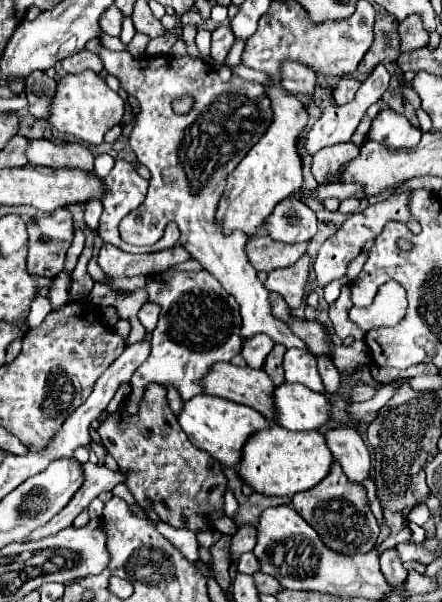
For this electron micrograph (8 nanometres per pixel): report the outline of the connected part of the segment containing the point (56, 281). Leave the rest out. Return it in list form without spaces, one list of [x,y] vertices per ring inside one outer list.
[[[60,272],[58,276],[54,276],[50,280],[50,286],[48,286],[48,298],[50,298],[50,304],[52,308],[58,308],[66,302],[70,302],[70,294],[68,294],[68,286],[72,282],[72,276],[68,272]]]

